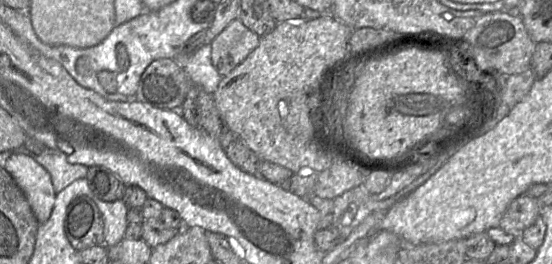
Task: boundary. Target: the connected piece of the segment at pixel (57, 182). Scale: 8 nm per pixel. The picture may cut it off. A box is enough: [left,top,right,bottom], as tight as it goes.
[19,146,89,193]

